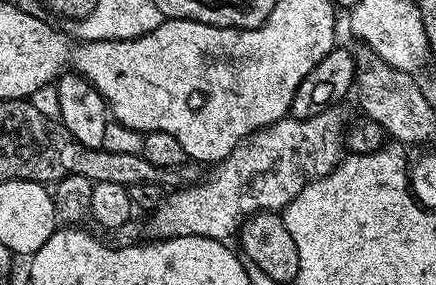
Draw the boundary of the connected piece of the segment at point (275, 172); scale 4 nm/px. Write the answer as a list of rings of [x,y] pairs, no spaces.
[[[338,103],[333,105],[332,108],[327,108],[321,114],[317,114],[308,120],[297,120],[294,118],[284,118],[278,120],[276,124],[271,124],[267,128],[255,132],[252,136],[247,137],[242,144],[238,144],[232,152],[227,155],[224,160],[219,161],[210,169],[211,172],[206,173],[205,178],[200,179],[199,183],[191,184],[188,188],[176,188],[168,191],[163,197],[163,201],[159,204],[158,208],[150,213],[151,216],[151,232],[155,240],[172,240],[178,236],[204,236],[210,240],[221,240],[224,242],[230,241],[238,233],[239,225],[247,219],[248,216],[254,216],[257,212],[277,212],[282,213],[284,208],[289,206],[289,202],[293,202],[293,198],[297,198],[297,194],[301,194],[301,190],[305,190],[305,186],[314,180],[320,180],[322,176],[327,176],[339,164],[339,161],[344,159],[345,156],[345,128],[343,132],[343,123],[347,120],[347,112],[343,109],[344,105]]]

